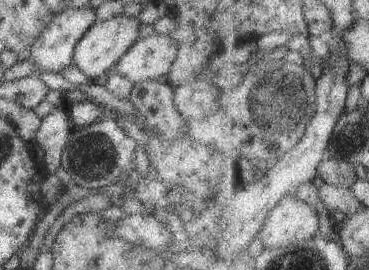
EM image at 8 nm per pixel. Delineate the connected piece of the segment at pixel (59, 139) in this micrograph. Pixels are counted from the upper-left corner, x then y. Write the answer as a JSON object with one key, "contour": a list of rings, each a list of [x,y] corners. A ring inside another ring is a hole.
{"contour":[[[56,108],[40,120],[35,142],[43,150],[43,163],[49,168],[59,164],[64,148],[69,146],[72,128],[71,120],[64,109]]]}

